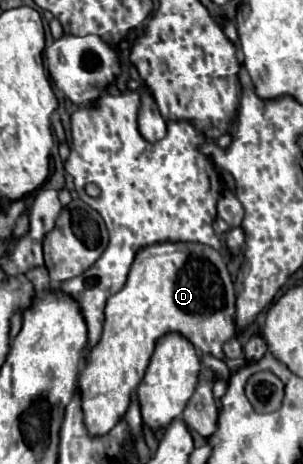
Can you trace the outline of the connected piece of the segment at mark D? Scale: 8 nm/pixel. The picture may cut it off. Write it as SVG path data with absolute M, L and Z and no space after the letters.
M158 243L140 249L132 263L126 285L122 287L122 291L114 293L106 302L104 333L100 341L88 351L88 359L78 377L78 391L82 393L80 401L82 401L84 425L88 433L92 437L106 435L110 433L110 429L114 429L114 425L118 425L124 419L130 407L130 395L140 385L158 339L162 339L166 333L180 333L196 349L224 361L230 373L236 373L240 367L244 367L244 361L232 361L222 353L224 341L228 341L234 335L234 301L236 295L234 287L230 285L230 273L226 261L212 247L200 243Z

